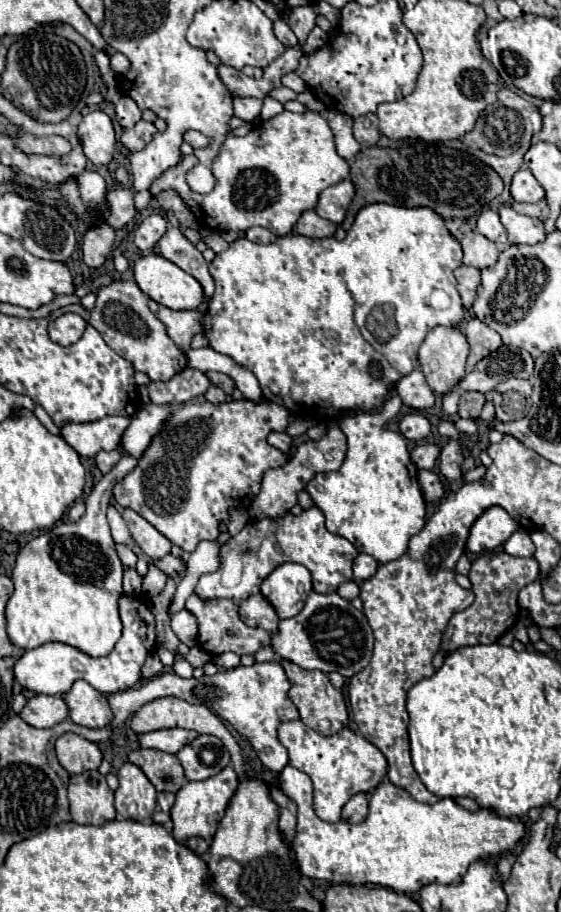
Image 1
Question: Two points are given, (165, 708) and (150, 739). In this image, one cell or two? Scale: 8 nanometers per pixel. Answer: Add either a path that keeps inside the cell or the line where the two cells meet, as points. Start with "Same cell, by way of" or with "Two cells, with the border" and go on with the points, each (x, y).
Two cells, with the border (138, 735), (146, 734), (146, 732), (153, 732), (154, 730), (163, 730), (177, 727), (185, 728), (186, 730), (195, 730), (199, 735)

